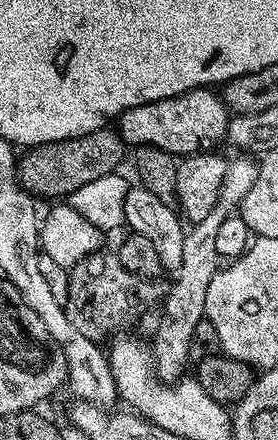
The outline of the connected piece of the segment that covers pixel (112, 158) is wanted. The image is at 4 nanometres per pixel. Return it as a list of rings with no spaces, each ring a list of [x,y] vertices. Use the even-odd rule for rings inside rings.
[[[111,129],[78,135],[72,139],[42,143],[39,147],[22,152],[17,163],[19,184],[32,197],[59,201],[81,189],[81,185],[97,181],[97,177],[116,174],[120,170],[119,162],[123,159],[123,150],[123,140]]]

